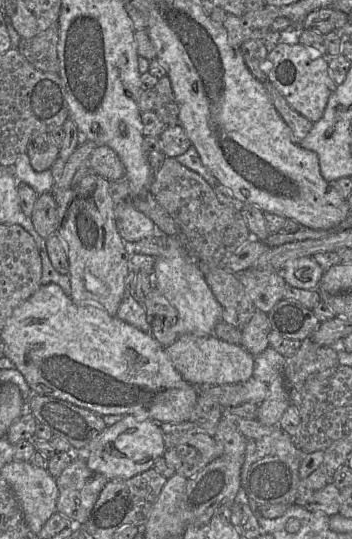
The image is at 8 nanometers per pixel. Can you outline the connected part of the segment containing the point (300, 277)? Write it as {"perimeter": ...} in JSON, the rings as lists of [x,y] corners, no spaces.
{"perimeter":[[[304,256],[287,261],[279,273],[288,285],[312,290],[319,287],[325,272],[312,256]]]}

